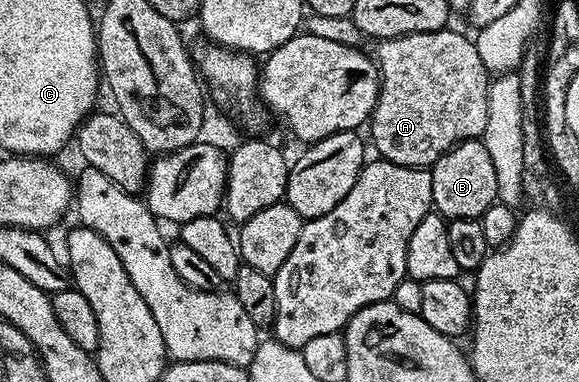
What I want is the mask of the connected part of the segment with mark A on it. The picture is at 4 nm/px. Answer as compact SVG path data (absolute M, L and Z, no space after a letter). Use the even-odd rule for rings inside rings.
M449 27L435 32L404 34L391 40L379 40L373 59L378 66L380 83L378 101L368 121L369 143L379 157L400 166L429 169L442 155L462 140L479 139L488 126L488 92L491 73L486 71L484 62L476 50L473 39L468 35L450 32Z

